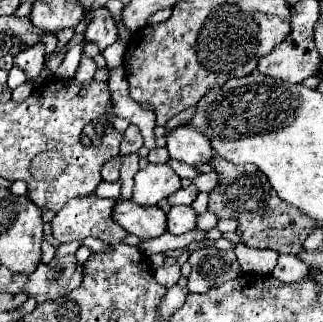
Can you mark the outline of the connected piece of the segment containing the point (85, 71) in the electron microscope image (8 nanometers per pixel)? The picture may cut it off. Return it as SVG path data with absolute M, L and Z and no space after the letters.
M83 55L83 57L81 57L81 63L79 63L79 67L77 67L75 79L77 79L77 81L87 81L87 79L91 79L91 77L95 75L95 71L97 71L95 61L93 61L89 55Z

